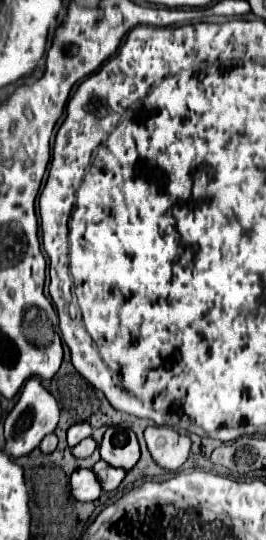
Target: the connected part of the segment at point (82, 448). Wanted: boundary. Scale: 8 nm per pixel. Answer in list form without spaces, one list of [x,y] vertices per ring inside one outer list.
[[[85,438],[85,440],[81,440],[75,448],[71,448],[71,452],[73,452],[73,456],[77,456],[77,458],[87,458],[87,456],[93,454],[95,448],[97,448],[95,440],[93,440],[93,438]]]

